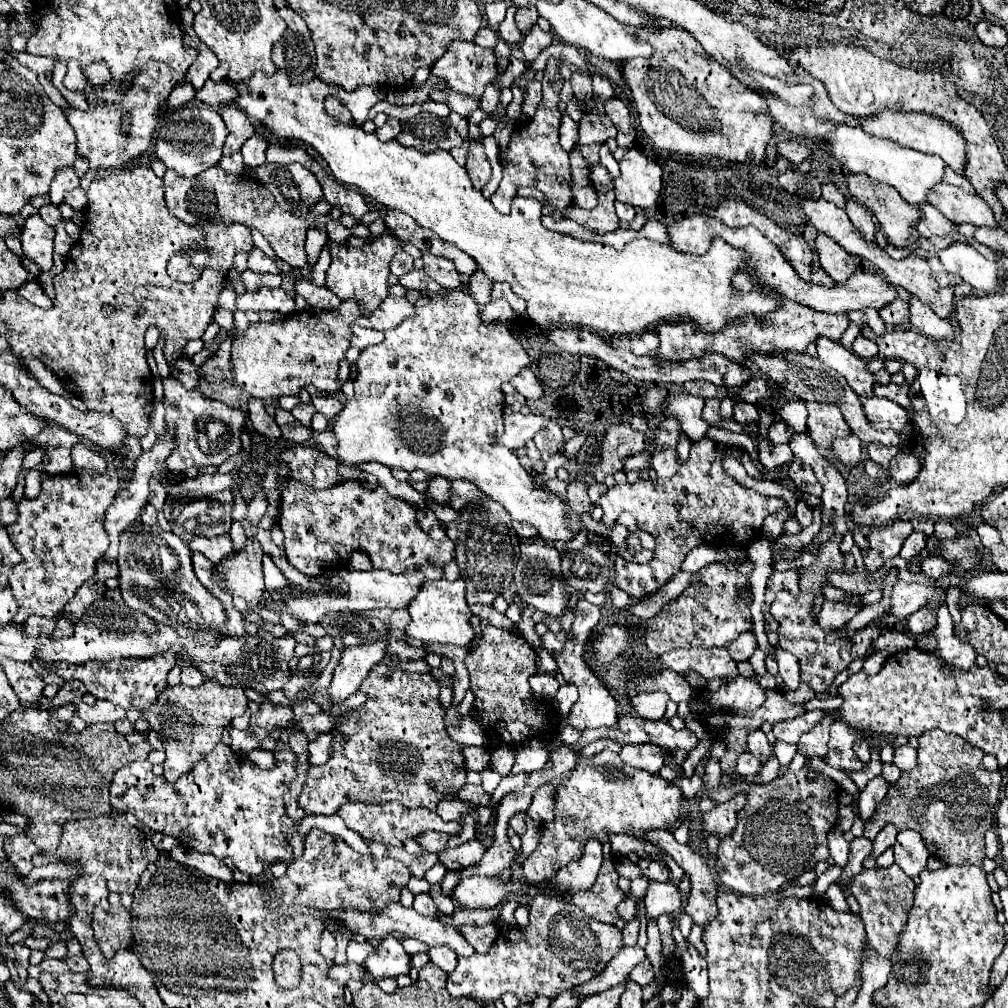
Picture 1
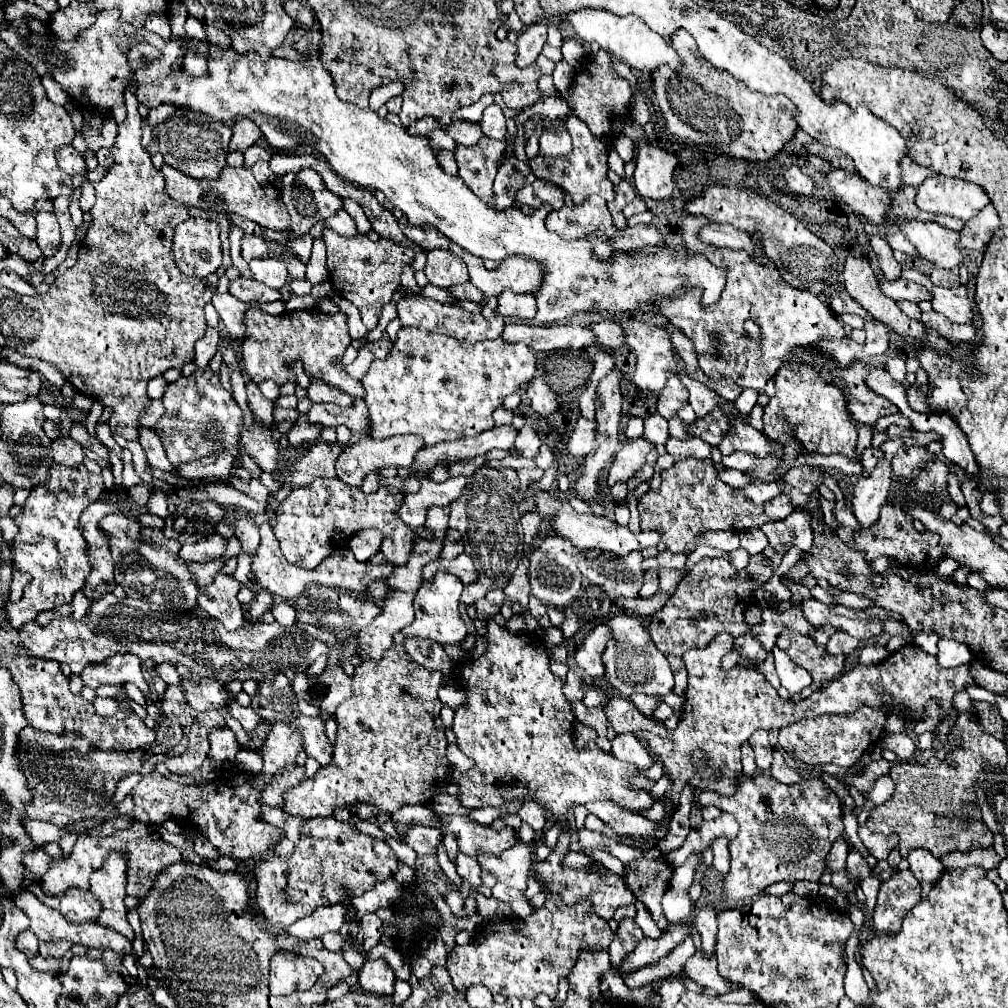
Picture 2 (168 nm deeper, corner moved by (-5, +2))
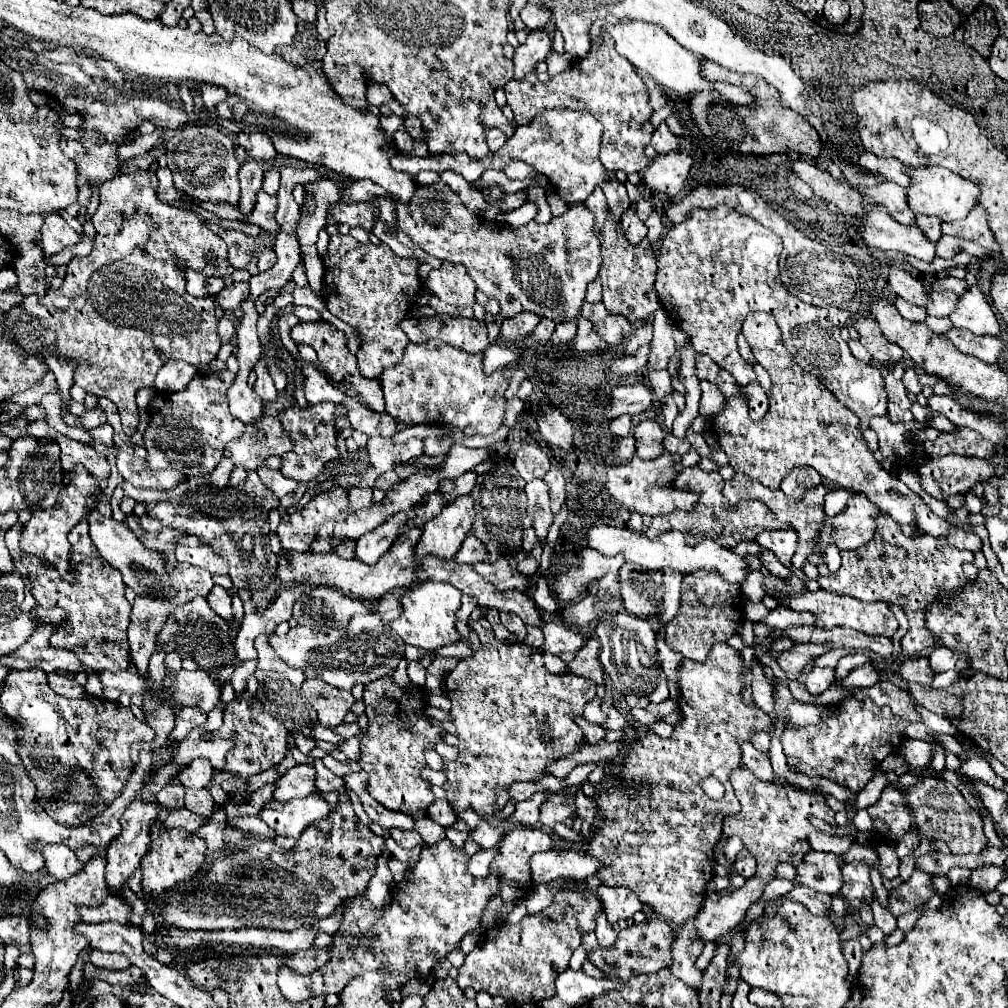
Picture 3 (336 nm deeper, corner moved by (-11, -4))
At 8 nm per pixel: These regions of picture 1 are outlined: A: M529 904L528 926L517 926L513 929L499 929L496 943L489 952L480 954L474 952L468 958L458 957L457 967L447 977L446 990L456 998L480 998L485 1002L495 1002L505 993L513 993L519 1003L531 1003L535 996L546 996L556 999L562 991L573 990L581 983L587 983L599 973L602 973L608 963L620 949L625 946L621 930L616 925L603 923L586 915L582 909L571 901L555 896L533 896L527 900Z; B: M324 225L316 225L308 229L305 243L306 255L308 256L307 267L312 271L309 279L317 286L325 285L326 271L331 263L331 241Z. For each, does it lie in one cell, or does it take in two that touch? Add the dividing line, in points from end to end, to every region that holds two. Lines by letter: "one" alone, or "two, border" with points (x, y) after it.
A: one
B: two, border (329, 240), (320, 249), (315, 263), (309, 267)

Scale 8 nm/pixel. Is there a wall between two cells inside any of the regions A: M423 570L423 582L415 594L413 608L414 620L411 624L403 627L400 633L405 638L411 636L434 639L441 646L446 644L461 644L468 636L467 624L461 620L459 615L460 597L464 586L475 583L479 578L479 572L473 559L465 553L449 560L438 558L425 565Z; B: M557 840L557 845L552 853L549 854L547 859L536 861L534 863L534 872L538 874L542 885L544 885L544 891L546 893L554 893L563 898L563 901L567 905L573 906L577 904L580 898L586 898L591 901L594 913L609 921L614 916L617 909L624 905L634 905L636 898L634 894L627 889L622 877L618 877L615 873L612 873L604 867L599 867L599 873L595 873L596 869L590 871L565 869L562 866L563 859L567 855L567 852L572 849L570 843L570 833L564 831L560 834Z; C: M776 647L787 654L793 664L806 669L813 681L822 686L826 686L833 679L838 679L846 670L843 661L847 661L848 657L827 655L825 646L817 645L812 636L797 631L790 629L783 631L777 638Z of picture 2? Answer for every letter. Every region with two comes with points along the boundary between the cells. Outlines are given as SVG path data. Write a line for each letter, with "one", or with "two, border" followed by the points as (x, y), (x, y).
A: two, border (423, 580), (431, 577), (438, 571), (443, 571), (454, 574), (464, 585)
B: one
C: one

